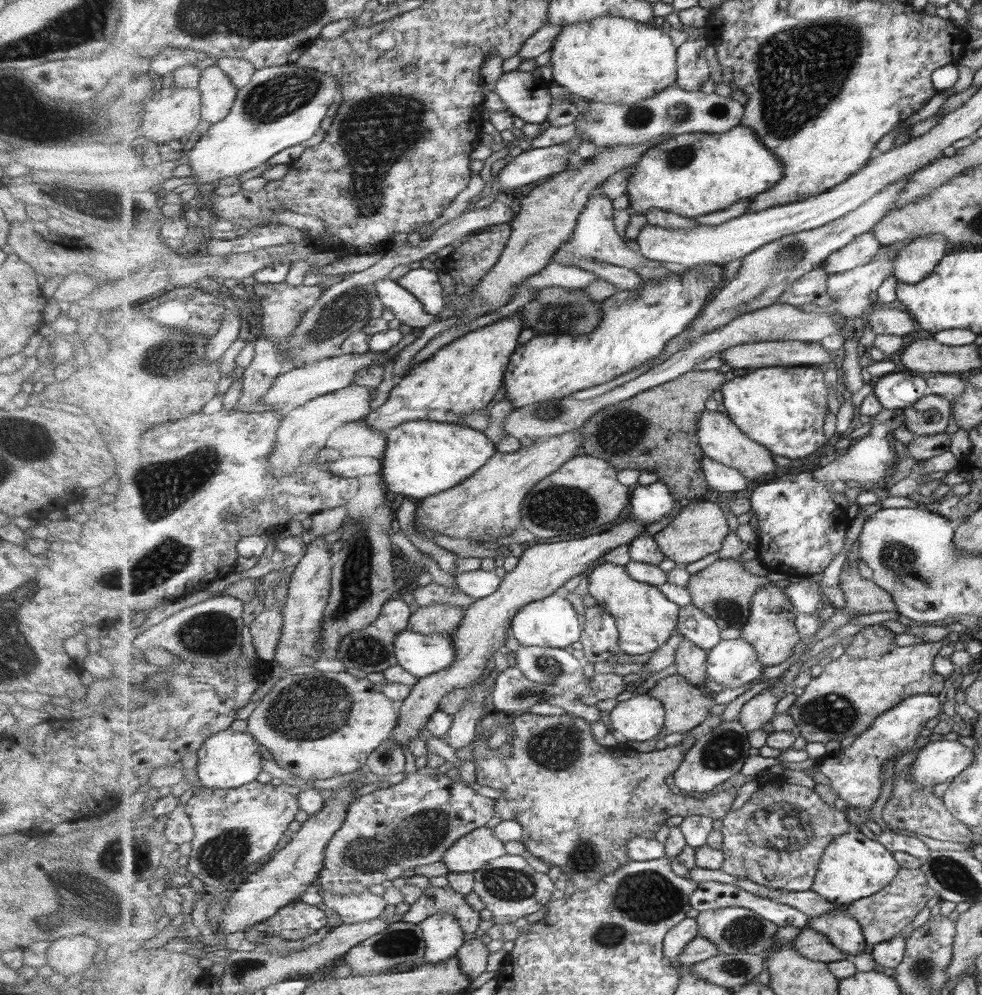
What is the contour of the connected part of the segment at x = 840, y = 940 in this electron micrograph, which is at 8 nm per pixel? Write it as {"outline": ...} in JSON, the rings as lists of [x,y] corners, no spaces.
{"outline":[[[838,905],[830,913],[810,917],[810,927],[827,935],[843,952],[850,956],[869,952],[870,947],[858,920],[848,913],[848,905]]]}

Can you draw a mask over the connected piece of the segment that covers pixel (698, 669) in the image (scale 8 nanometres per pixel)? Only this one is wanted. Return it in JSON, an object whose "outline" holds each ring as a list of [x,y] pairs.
{"outline":[[[687,637],[682,638],[682,643],[677,649],[675,664],[676,672],[686,676],[695,686],[709,680],[707,652]]]}

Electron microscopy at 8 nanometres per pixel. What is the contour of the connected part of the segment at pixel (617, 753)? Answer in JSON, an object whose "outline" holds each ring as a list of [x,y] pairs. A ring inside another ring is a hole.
{"outline":[[[568,710],[564,715],[549,716],[523,712],[514,716],[513,723],[514,737],[510,742],[512,745],[512,751],[510,753],[501,754],[498,749],[489,748],[489,744],[486,743],[486,740],[490,735],[489,733],[480,733],[477,739],[473,742],[474,751],[472,758],[476,764],[476,777],[478,784],[496,788],[504,793],[504,797],[496,801],[496,816],[501,817],[502,820],[518,820],[524,828],[525,837],[522,841],[525,843],[525,846],[528,848],[529,852],[544,862],[549,863],[549,866],[558,866],[561,868],[562,872],[567,876],[566,878],[569,878],[569,880],[573,882],[573,885],[577,891],[589,888],[591,885],[596,885],[607,875],[614,873],[618,868],[626,865],[629,861],[633,861],[630,860],[630,856],[628,856],[628,842],[631,839],[637,837],[656,839],[657,832],[659,832],[663,826],[666,826],[667,820],[669,820],[671,816],[681,816],[686,819],[689,816],[701,815],[710,816],[715,820],[723,819],[728,815],[727,812],[733,808],[733,802],[735,802],[735,798],[737,798],[737,793],[739,792],[740,786],[733,786],[725,791],[705,797],[705,799],[699,799],[687,797],[685,794],[677,792],[674,787],[667,785],[667,782],[665,782],[669,776],[674,776],[674,774],[678,771],[681,763],[686,759],[686,754],[695,746],[695,743],[700,740],[702,736],[705,736],[707,733],[715,730],[715,728],[723,724],[722,715],[711,715],[708,717],[706,722],[701,723],[697,728],[684,733],[684,737],[678,745],[666,746],[664,749],[660,750],[653,749],[649,752],[639,752],[639,750],[632,749],[628,746],[619,748],[617,746],[608,747],[603,746],[603,744],[599,744],[599,742],[597,742],[597,738],[593,736],[593,732],[591,732],[591,723],[585,717],[578,717]]]}

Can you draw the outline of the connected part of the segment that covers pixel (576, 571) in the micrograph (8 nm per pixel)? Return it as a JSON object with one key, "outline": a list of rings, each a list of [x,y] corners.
{"outline":[[[632,516],[627,520],[575,540],[551,542],[551,544],[530,544],[522,555],[518,565],[503,578],[503,584],[495,594],[475,601],[465,612],[465,618],[453,635],[455,660],[450,667],[420,679],[412,688],[410,696],[398,705],[398,726],[393,737],[397,744],[408,745],[421,735],[434,714],[440,709],[443,698],[459,688],[471,687],[488,672],[493,652],[505,644],[512,631],[512,623],[519,612],[537,600],[544,600],[561,593],[573,578],[585,575],[589,568],[604,558],[611,550],[622,545],[629,545],[634,538],[644,534],[646,526]]]}

